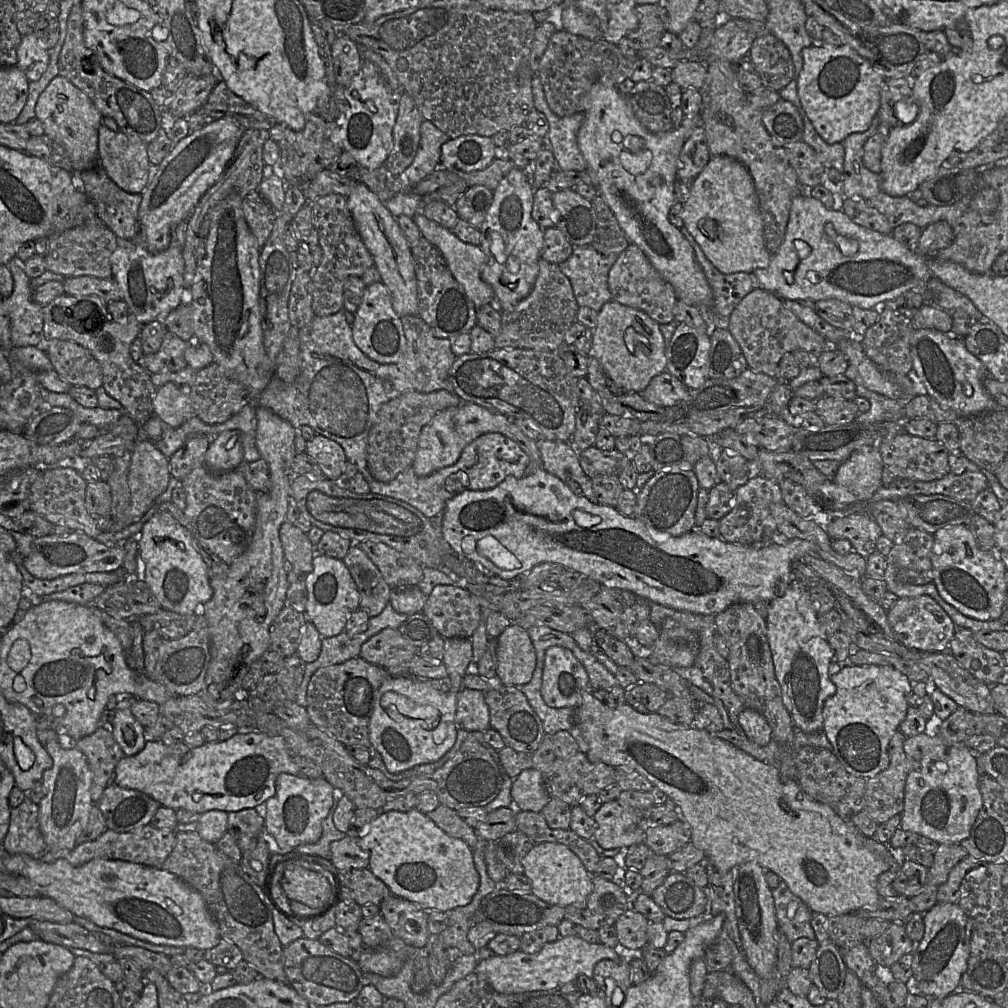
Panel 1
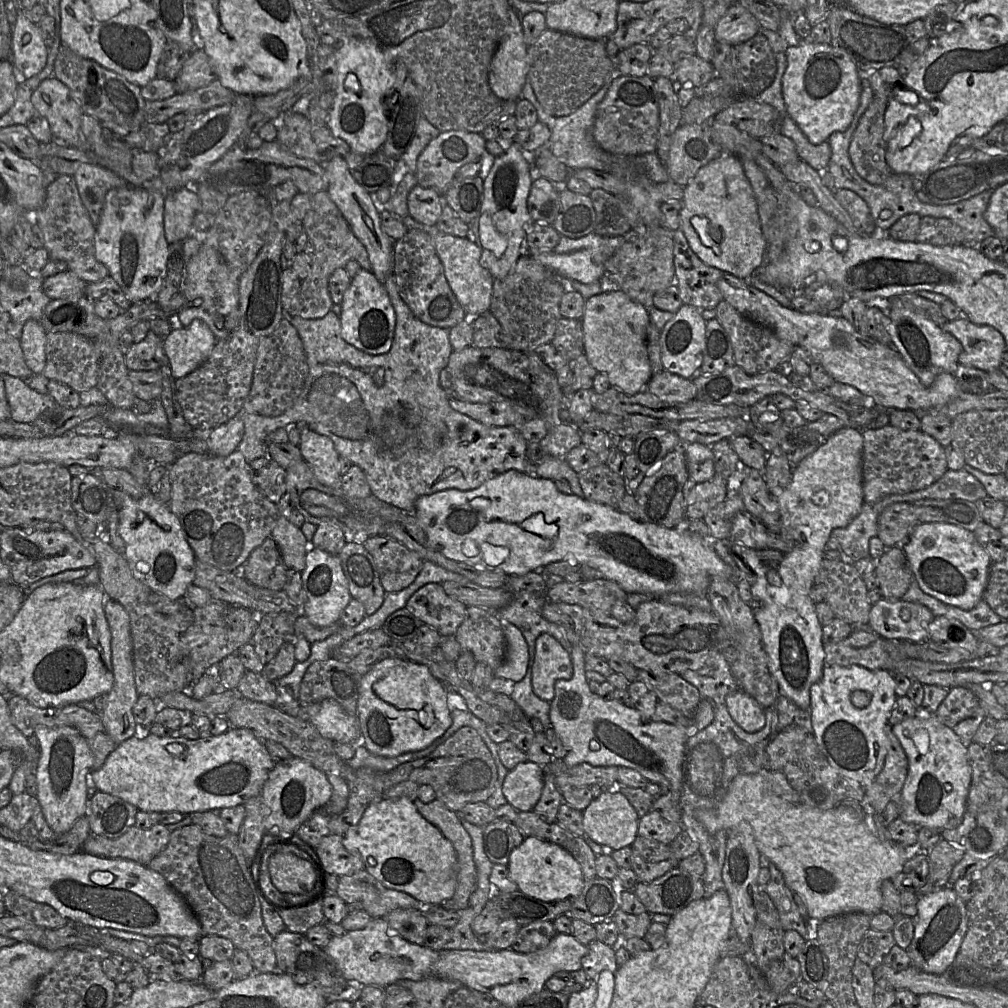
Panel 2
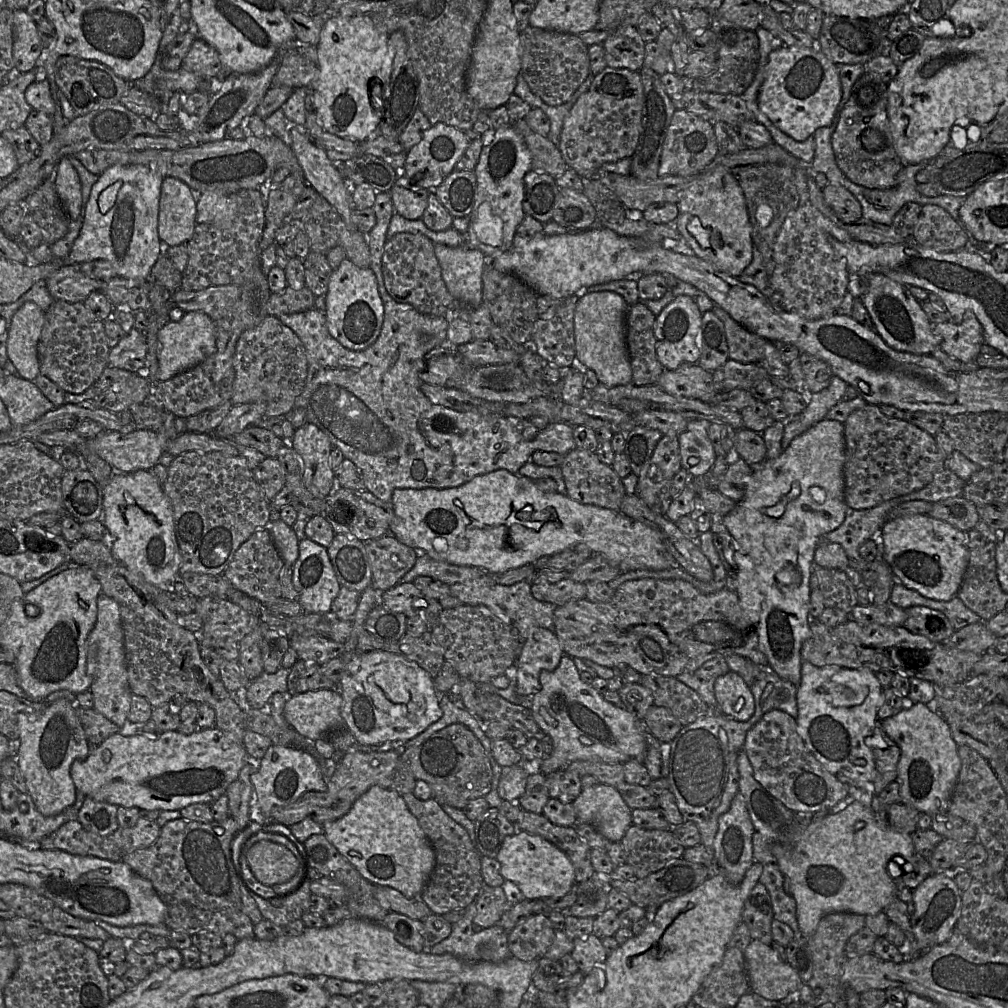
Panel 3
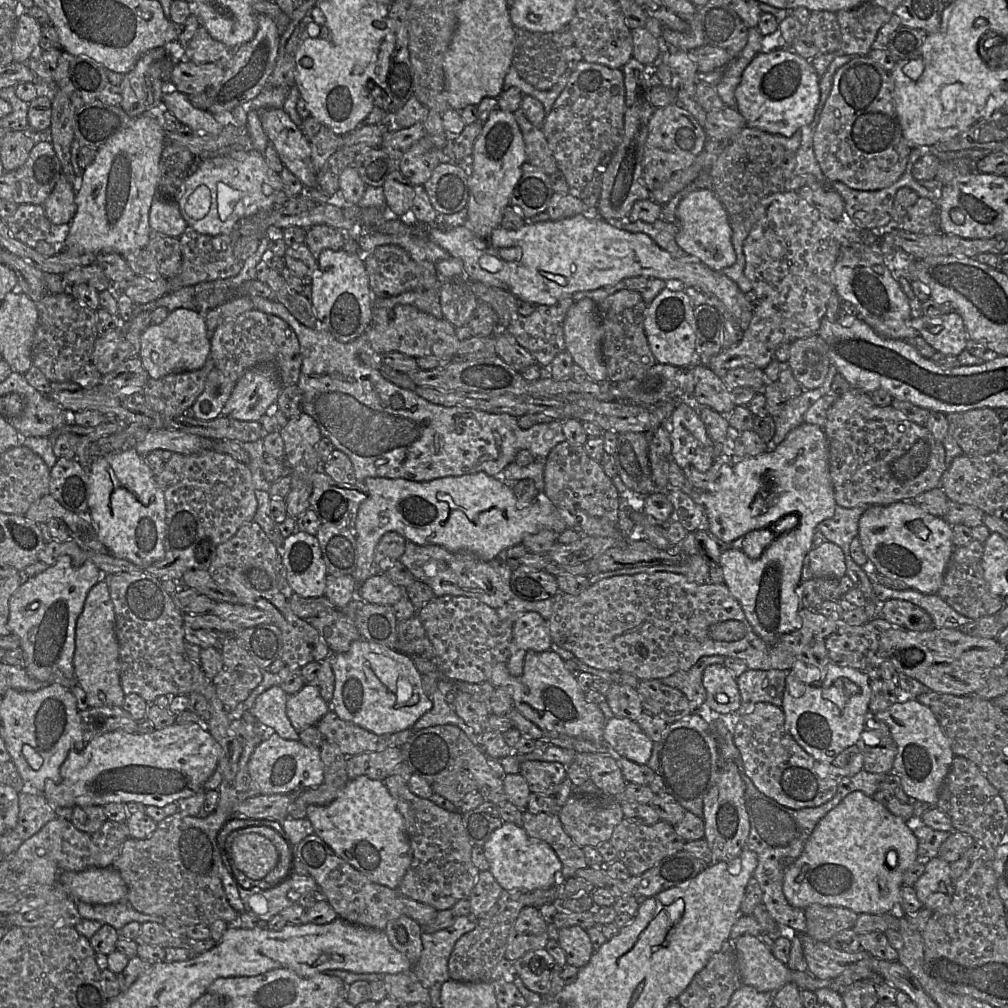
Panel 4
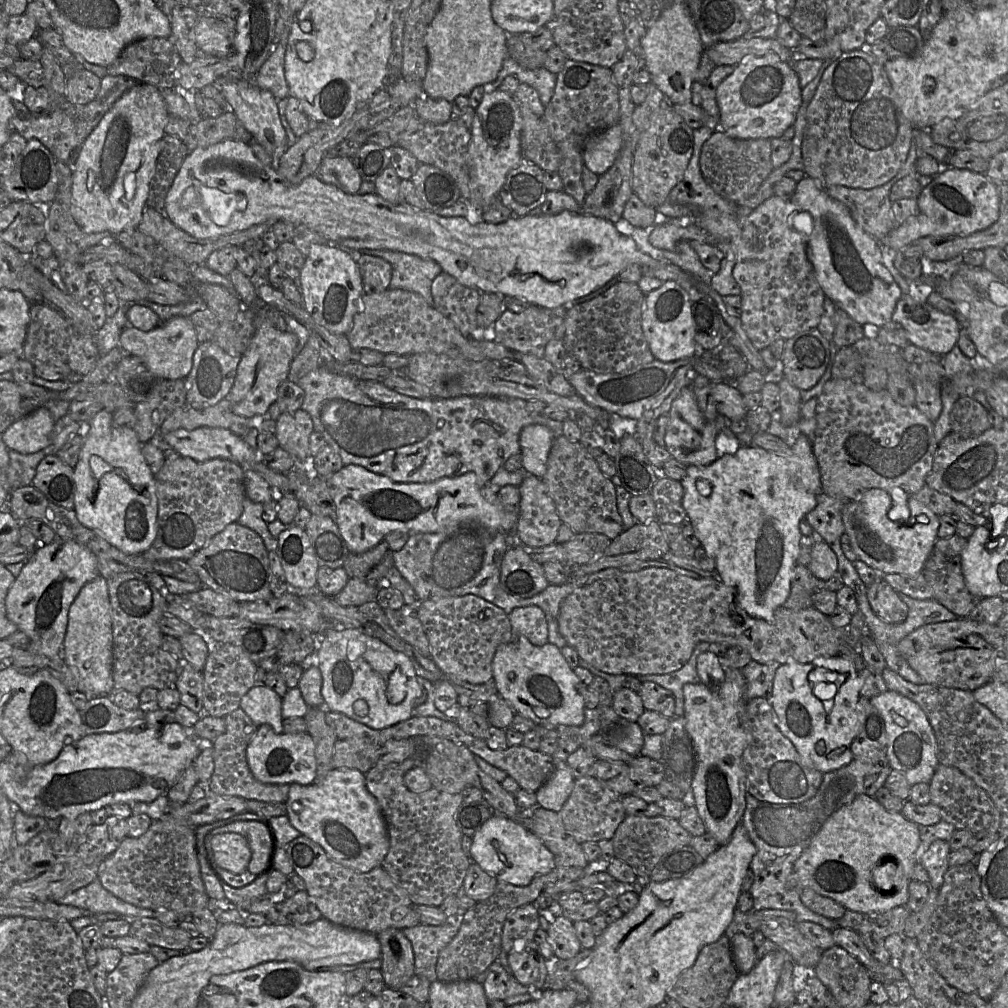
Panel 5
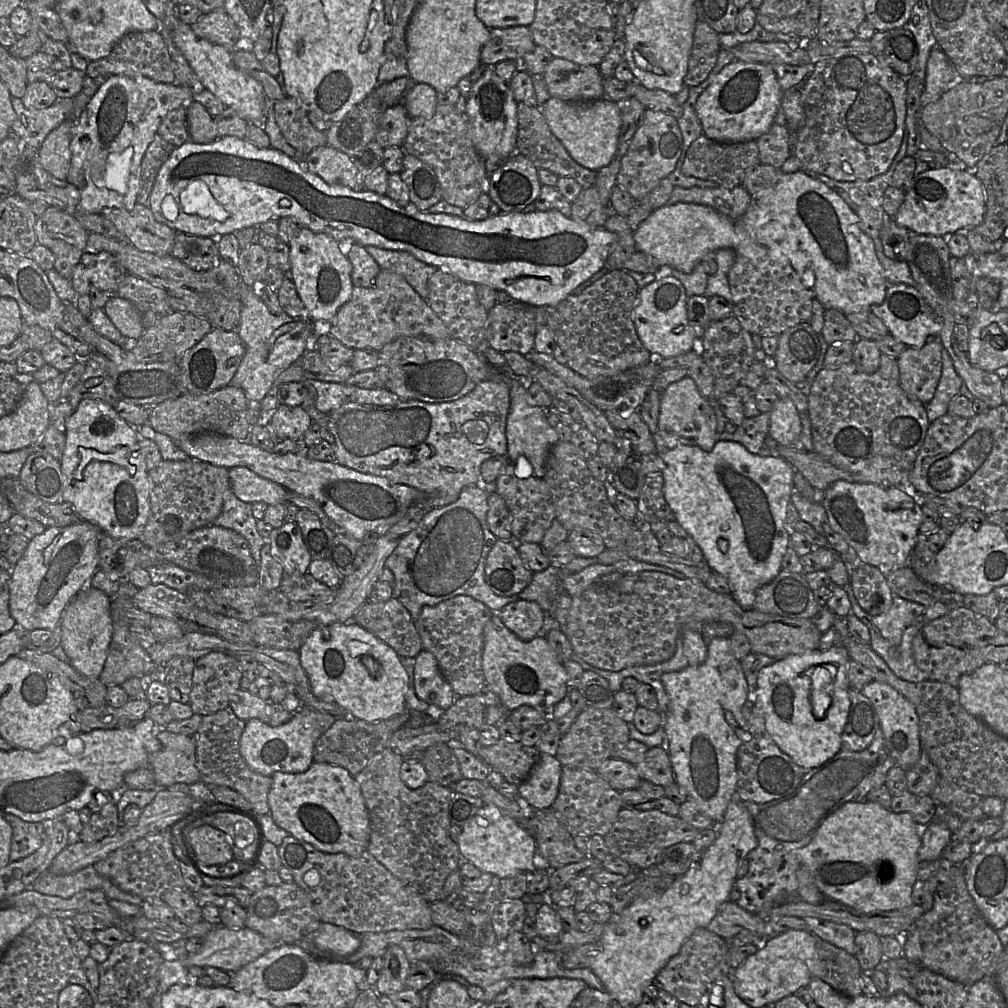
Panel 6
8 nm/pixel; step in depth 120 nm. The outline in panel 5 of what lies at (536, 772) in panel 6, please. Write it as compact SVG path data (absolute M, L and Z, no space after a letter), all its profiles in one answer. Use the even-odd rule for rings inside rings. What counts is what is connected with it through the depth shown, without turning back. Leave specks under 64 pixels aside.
M554 760L554 763L554 772L535 794L538 805L559 812L573 790L575 777L566 761Z

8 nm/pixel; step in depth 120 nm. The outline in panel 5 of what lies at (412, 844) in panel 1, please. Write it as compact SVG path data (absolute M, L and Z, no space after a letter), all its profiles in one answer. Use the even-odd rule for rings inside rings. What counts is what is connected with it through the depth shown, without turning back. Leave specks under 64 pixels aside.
M333 768L313 784L292 783L285 804L286 816L291 824L302 835L319 844L338 863L361 873L382 866L382 862L389 851L389 837L380 807L366 787L363 772L357 769Z

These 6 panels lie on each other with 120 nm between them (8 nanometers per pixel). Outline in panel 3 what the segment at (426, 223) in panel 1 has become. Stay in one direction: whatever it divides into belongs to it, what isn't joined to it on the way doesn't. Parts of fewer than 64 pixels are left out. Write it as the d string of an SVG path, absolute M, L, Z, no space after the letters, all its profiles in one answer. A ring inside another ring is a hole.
M434 244L446 287L458 305L476 309L482 304L482 275L486 256L479 250Z

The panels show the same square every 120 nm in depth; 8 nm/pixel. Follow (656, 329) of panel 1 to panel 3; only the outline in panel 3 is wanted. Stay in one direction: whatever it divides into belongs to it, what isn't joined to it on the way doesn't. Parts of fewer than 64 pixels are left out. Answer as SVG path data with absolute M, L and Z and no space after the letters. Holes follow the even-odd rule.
M611 291L588 293L581 297L574 314L576 363L593 370L601 384L607 387L632 383L632 369L626 347L625 317L629 305Z

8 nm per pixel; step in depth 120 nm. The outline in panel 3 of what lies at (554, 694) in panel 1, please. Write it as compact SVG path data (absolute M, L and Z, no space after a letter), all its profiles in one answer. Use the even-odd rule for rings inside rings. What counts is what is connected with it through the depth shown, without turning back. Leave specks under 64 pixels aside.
M535 627L529 630L515 661L516 692L521 697L533 696L541 689L539 675L543 670L555 670L564 655L556 634Z

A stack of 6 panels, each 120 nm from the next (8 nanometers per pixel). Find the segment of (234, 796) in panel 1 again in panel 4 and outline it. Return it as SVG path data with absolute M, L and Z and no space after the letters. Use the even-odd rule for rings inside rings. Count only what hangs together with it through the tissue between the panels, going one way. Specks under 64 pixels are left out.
M173 724L163 729L155 729L151 733L139 734L139 733L127 733L124 731L113 731L103 735L97 736L85 744L85 747L81 751L71 749L60 767L61 780L58 783L52 783L47 781L46 786L42 794L46 800L51 803L54 808L56 807L75 807L75 806L100 806L104 807L110 803L129 803L136 802L143 804L144 806L156 806L164 807L168 804L175 803L180 799L188 798L195 793L204 789L205 782L213 775L217 770L218 762L221 757L221 747L211 736L209 731L202 724Z

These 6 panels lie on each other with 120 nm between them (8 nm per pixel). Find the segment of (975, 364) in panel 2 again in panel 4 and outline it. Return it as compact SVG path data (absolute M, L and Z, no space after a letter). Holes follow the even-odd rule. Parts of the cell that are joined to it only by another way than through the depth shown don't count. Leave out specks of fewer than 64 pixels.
M955 312L936 317L920 315L911 323L919 336L939 353L958 356L966 349L969 335L963 318Z

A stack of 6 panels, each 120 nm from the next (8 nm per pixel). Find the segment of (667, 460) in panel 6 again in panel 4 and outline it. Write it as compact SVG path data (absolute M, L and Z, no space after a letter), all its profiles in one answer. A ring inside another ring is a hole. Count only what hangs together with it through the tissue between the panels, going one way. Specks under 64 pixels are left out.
M803 423L792 430L778 446L758 456L736 458L721 468L711 491L700 494L708 521L707 531L722 546L718 565L723 570L724 583L737 599L754 631L765 642L774 644L781 636L801 627L798 586L804 560L813 548L813 536L820 522L831 518L836 508L835 493L829 474L829 445L823 428ZM769 529L773 540L758 558L750 558L742 550L744 537L752 531Z

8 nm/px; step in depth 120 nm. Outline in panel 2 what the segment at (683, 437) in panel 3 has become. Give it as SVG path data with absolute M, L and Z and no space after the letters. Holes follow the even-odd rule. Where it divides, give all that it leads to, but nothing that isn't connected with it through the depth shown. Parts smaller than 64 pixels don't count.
M697 442L683 445L690 487L711 480L716 474L711 448Z

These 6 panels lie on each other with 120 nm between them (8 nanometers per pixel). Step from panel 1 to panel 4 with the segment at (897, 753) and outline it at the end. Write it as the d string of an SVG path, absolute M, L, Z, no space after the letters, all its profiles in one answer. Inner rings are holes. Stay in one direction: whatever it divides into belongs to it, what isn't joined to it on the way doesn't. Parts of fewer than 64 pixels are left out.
M870 710L865 716L865 726L877 735L879 744L876 746L865 744L863 769L885 775L893 772L897 745L891 736L890 729Z

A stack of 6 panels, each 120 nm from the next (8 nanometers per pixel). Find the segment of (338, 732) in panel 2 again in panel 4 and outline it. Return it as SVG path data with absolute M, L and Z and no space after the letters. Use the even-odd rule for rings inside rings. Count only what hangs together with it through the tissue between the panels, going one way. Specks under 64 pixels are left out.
M306 684L297 693L289 695L286 704L287 716L298 733L316 726L330 710L331 703L323 699L317 685L311 684Z

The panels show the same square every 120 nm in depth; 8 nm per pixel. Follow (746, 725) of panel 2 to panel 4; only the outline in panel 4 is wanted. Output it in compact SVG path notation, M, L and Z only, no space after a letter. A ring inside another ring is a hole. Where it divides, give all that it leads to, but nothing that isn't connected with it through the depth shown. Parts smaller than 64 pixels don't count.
M712 664L703 672L703 685L707 692L706 704L719 714L737 711L741 696L736 678L722 664Z

